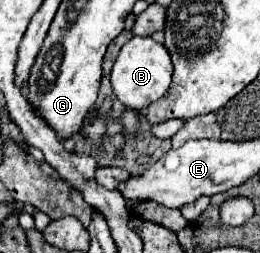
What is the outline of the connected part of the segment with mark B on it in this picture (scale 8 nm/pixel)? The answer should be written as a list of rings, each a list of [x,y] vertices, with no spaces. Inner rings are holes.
[[[133,37],[129,39],[113,65],[111,71],[111,87],[113,95],[129,109],[133,111],[143,111],[147,109],[153,101],[161,99],[169,85],[171,85],[171,75],[173,75],[173,65],[167,49],[159,43],[155,43],[151,37]]]

